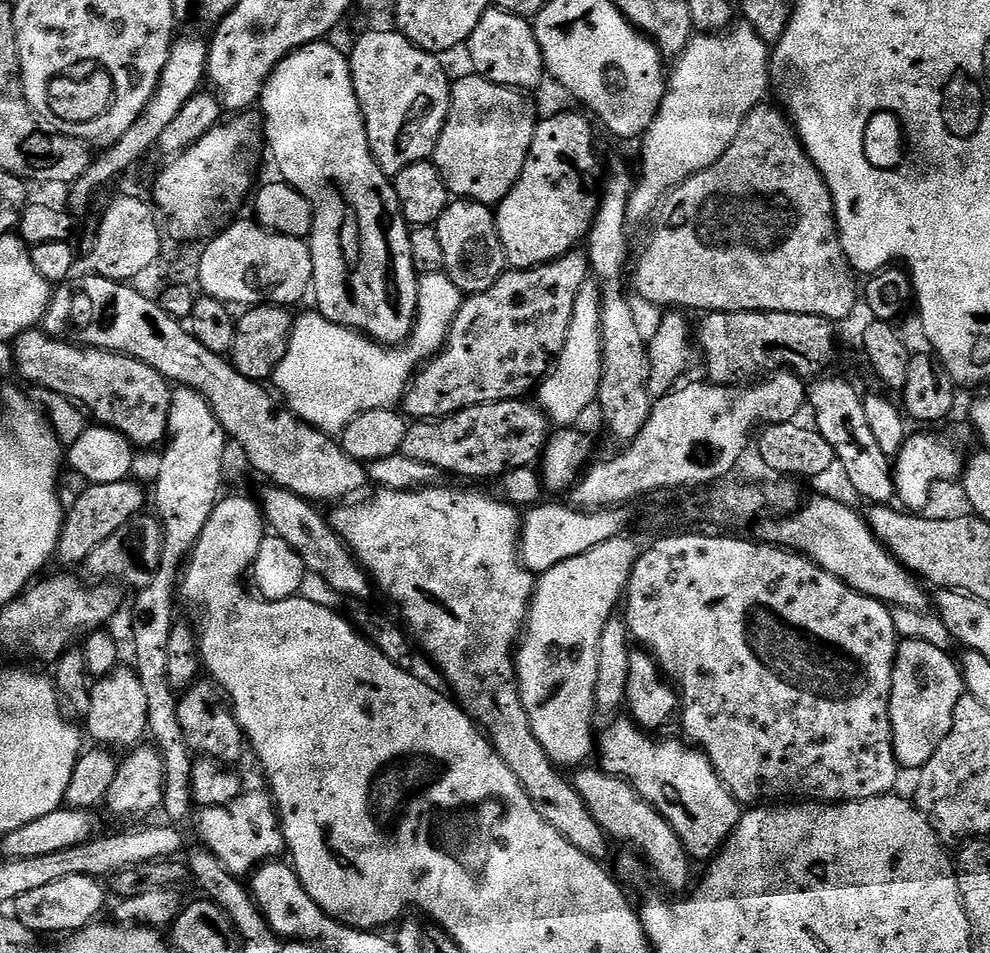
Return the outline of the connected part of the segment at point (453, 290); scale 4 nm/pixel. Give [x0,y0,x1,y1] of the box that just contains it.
[274,271,462,434]

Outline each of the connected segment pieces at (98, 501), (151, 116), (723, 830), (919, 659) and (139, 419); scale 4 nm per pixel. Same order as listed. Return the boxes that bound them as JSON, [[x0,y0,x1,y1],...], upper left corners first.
[[55,479,145,565],[67,36,208,218],[599,719,741,861],[890,640,962,769],[12,327,173,450]]

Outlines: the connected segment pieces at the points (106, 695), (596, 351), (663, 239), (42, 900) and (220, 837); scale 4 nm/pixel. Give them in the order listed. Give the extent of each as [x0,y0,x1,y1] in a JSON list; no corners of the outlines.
[[86,666,148,750],[538,302,602,426],[636,106,858,322],[14,874,104,934],[194,791,285,878]]

